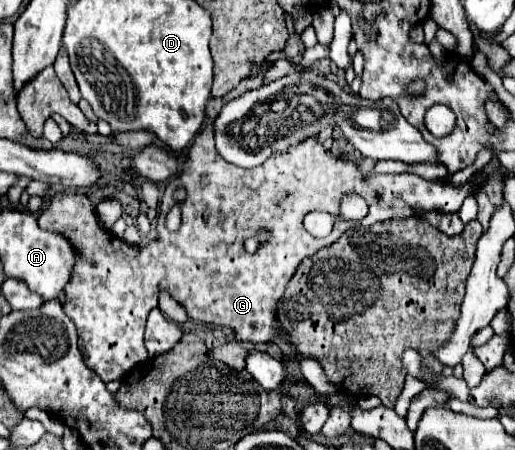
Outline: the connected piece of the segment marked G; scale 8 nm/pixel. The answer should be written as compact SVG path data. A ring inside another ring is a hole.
M207 125L205 131L199 131L199 133L195 135L193 145L191 145L191 149L189 149L189 159L187 159L187 163L185 163L185 167L183 167L183 173L177 175L177 177L173 177L173 179L167 183L167 187L165 187L165 193L163 193L163 199L161 199L161 205L159 205L159 217L157 217L157 239L153 239L147 247L129 245L129 243L117 239L111 231L107 231L107 229L99 223L97 213L95 213L95 207L93 207L91 199L89 199L85 193L55 193L55 195L49 199L47 207L37 215L37 221L41 223L41 227L49 227L51 231L61 231L61 235L65 235L65 237L77 247L79 259L77 259L77 267L75 267L75 271L73 271L73 279L69 281L69 287L65 287L65 303L63 303L63 309L65 309L65 313L67 313L67 315L75 321L75 325L77 325L77 333L79 333L79 349L81 349L81 355L83 355L83 359L85 359L85 365L87 365L89 369L93 369L103 381L115 381L115 379L125 377L125 373L131 371L135 365L147 361L147 349L145 349L145 345L143 345L145 321L147 321L149 311L151 311L153 307L157 307L157 303L159 303L159 293L161 293L161 291L169 291L169 293L173 295L173 299L185 307L189 319L195 319L195 321L207 321L207 323L215 323L215 325L231 325L231 327L235 329L237 339L241 339L241 341L253 341L253 343L265 343L265 341L271 341L271 339L275 337L275 329L277 329L277 323L275 323L277 301L281 299L281 295L283 295L283 291L285 291L285 285L287 285L289 279L293 277L297 265L299 265L305 257L317 253L317 251L323 249L323 247L329 247L329 245L335 243L335 241L341 237L341 233L347 231L347 229L371 227L373 223L379 223L379 221L385 221L385 219L393 219L393 217L405 219L405 217L415 215L417 211L445 211L445 213L455 213L455 211L461 207L465 195L471 195L471 193L473 193L473 187L469 187L469 181L467 181L461 189L455 189L451 183L441 185L441 183L437 183L437 181L427 181L427 179L423 179L423 177L419 177L419 175L411 175L411 173L377 175L377 177L367 179L365 175L359 173L359 169L357 169L353 163L343 161L343 159L337 159L337 157L333 157L329 151L325 151L323 145L317 143L317 137L311 137L311 139L303 141L301 145L291 147L287 153L273 153L263 165L259 165L259 167L255 167L255 169L241 169L241 167L237 167L237 165L227 163L227 161L217 153L215 143L213 143L213 127ZM177 189L185 189L187 197L185 197L185 199L181 201L181 205L179 205L179 209L181 209L181 217L183 217L181 229L179 229L177 233L171 233L171 231L167 231L163 219L165 219L165 213L175 205L175 197L173 197L173 195L175 195ZM345 193L357 193L357 195L363 195L363 197L367 199L367 203L369 203L369 213L367 213L363 219L359 219L359 221L347 221L347 219L339 217L339 207L341 207L341 199L343 199ZM309 211L327 211L327 213L331 213L331 215L335 217L333 233L327 235L327 237L323 237L323 239L317 239L317 237L313 237L311 233L307 233L307 229L303 227L303 217L305 217ZM263 229L269 233L269 239L267 239L265 243L261 243L259 249L257 249L255 253L249 255L249 253L245 251L245 247L243 247L243 241L245 241L247 237L255 237L255 235L259 235Z

